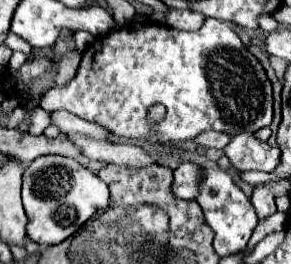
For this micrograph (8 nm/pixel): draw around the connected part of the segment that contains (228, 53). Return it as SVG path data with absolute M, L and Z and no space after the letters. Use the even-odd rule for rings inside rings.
M206 19L204 25L192 33L148 21L138 31L126 27L106 37L98 37L94 47L82 55L76 77L58 89L50 89L42 97L40 107L46 111L66 109L82 119L106 127L118 137L144 139L148 131L156 141L174 143L190 141L204 131L238 135L238 131L254 133L268 127L272 123L272 83L268 81L260 61L242 45L240 37L224 21ZM156 103L166 107L166 115L162 121L150 123L148 109Z

